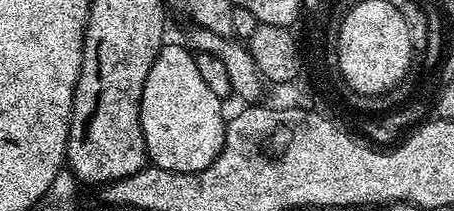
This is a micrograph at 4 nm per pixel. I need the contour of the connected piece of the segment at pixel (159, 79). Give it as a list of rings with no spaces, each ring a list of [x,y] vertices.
[[[164,44],[149,68],[149,76],[143,85],[143,95],[139,105],[139,119],[145,136],[145,148],[150,165],[160,166],[169,172],[201,172],[217,160],[223,147],[223,137],[227,131],[223,118],[224,99],[213,96],[213,91],[201,80],[197,72],[195,54],[182,44]]]

